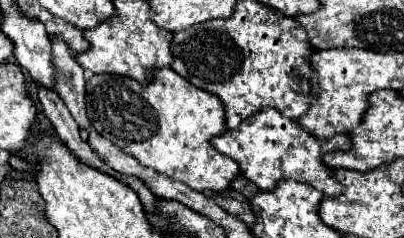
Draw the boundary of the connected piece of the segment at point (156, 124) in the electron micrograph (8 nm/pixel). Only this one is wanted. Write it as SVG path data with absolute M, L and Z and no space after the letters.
M163 67L163 69L155 71L155 75L151 77L149 85L141 85L141 83L137 83L135 79L119 77L119 75L91 75L91 77L87 79L87 115L91 117L91 123L95 125L95 129L99 129L99 133L101 133L105 139L117 143L123 151L127 151L127 153L131 153L135 159L139 159L139 163L143 163L145 167L151 167L151 169L155 169L155 171L159 171L159 173L163 173L163 175L169 175L169 177L175 179L175 181L183 181L185 185L189 185L189 187L195 189L195 191L205 191L205 189L211 189L211 191L225 191L225 189L231 187L231 183L235 181L235 177L239 177L239 173L241 173L241 171L239 171L239 165L237 165L235 161L231 161L227 155L221 155L221 153L211 145L211 139L213 139L213 137L219 137L221 133L227 131L227 125L225 125L225 105L223 105L223 101L221 101L217 95L205 93L203 89L191 85L187 79L183 79L179 73L175 73L171 67Z

